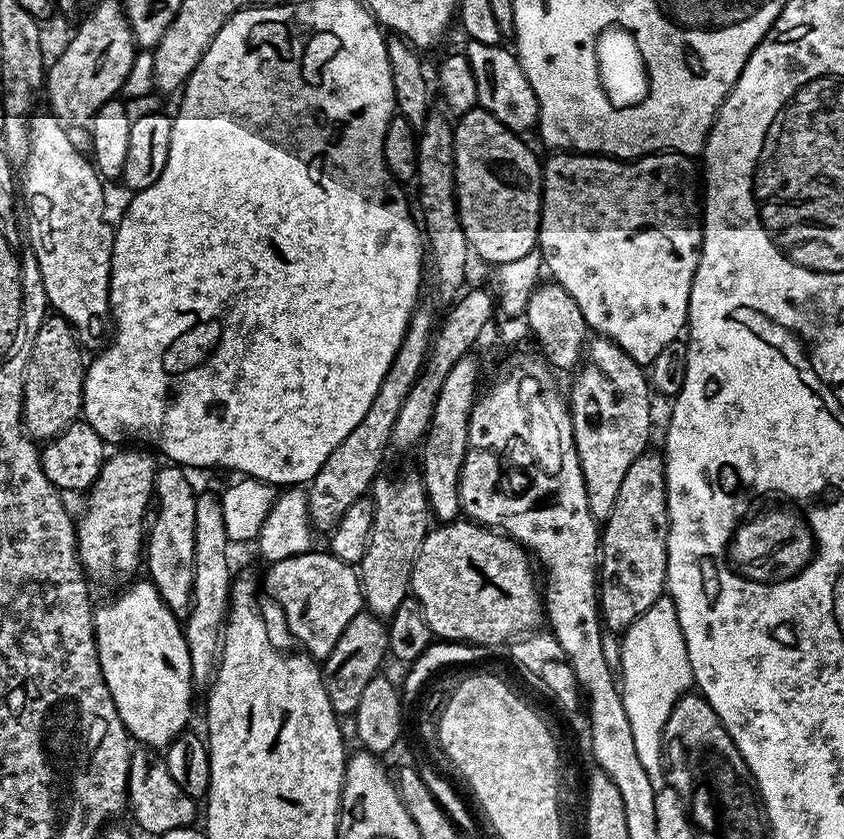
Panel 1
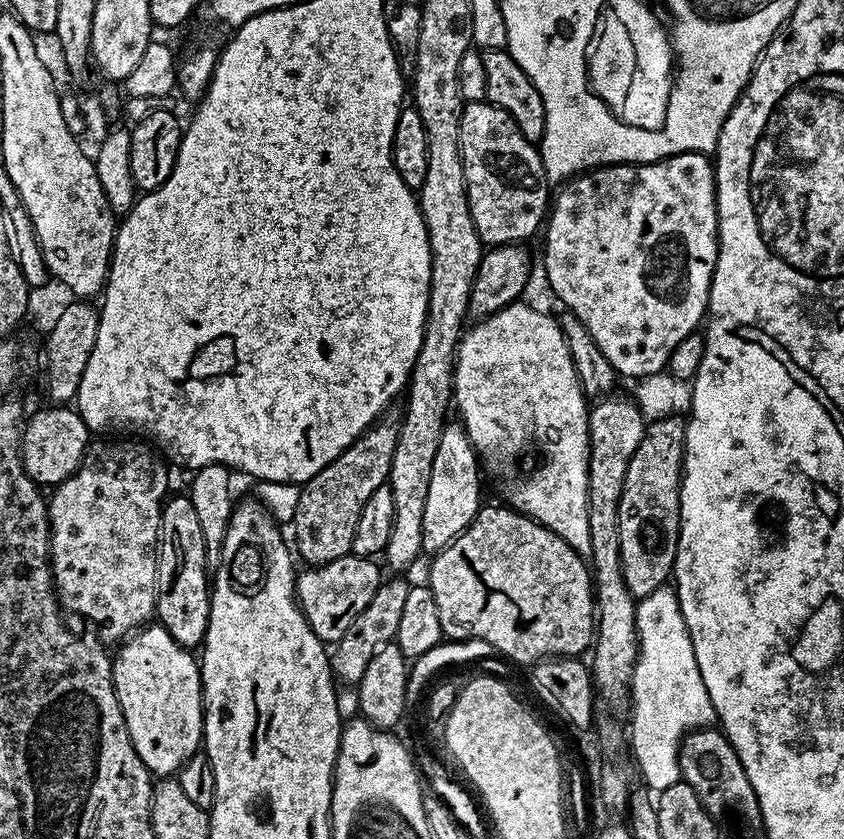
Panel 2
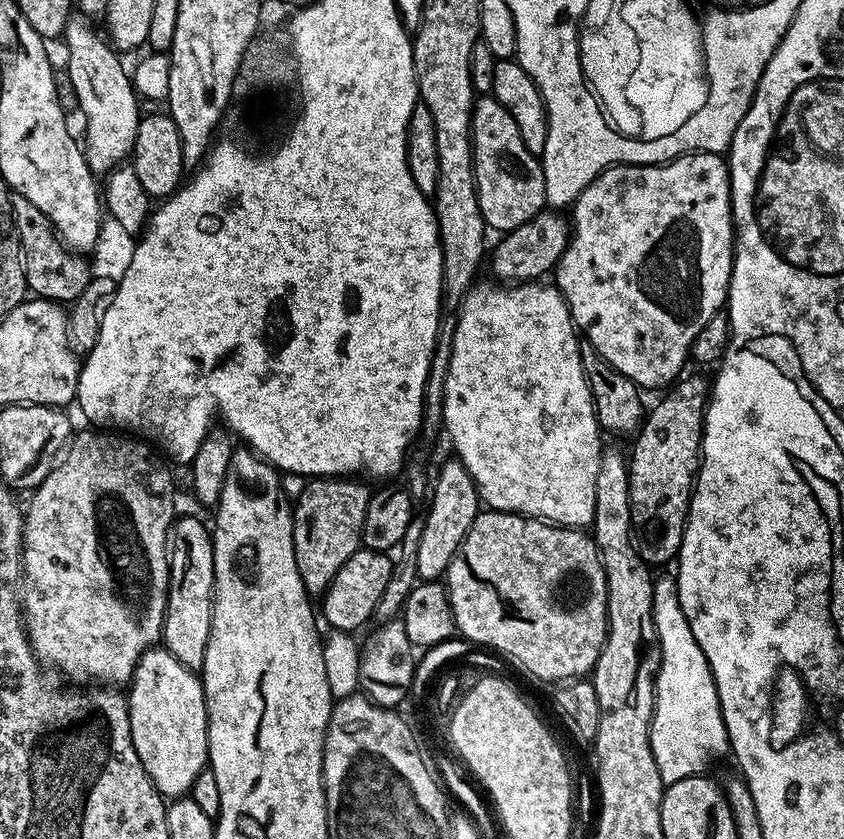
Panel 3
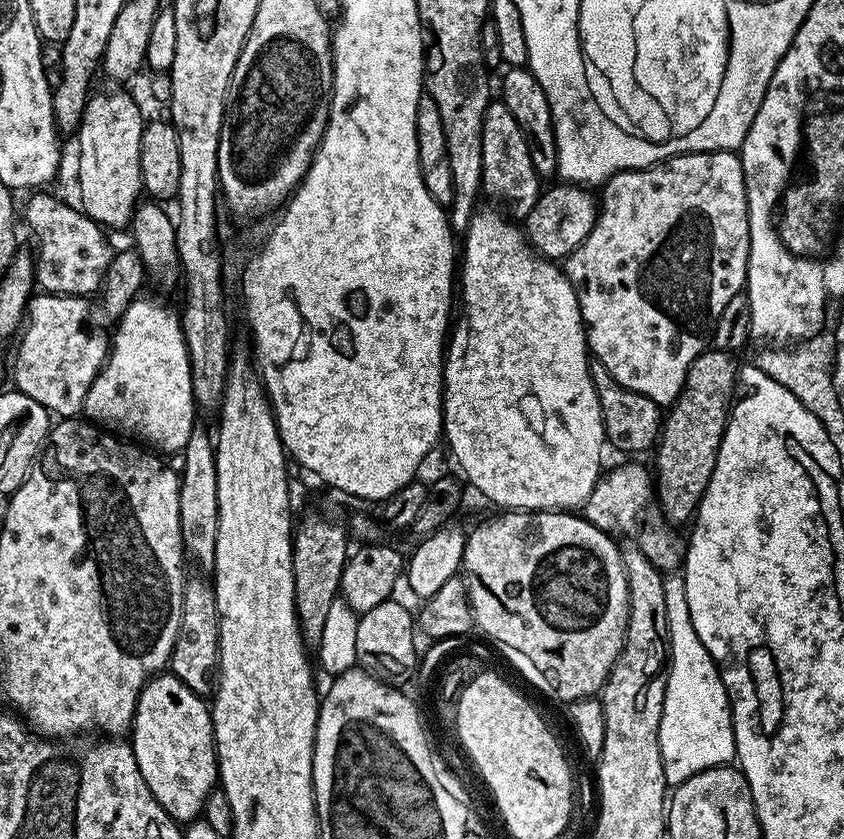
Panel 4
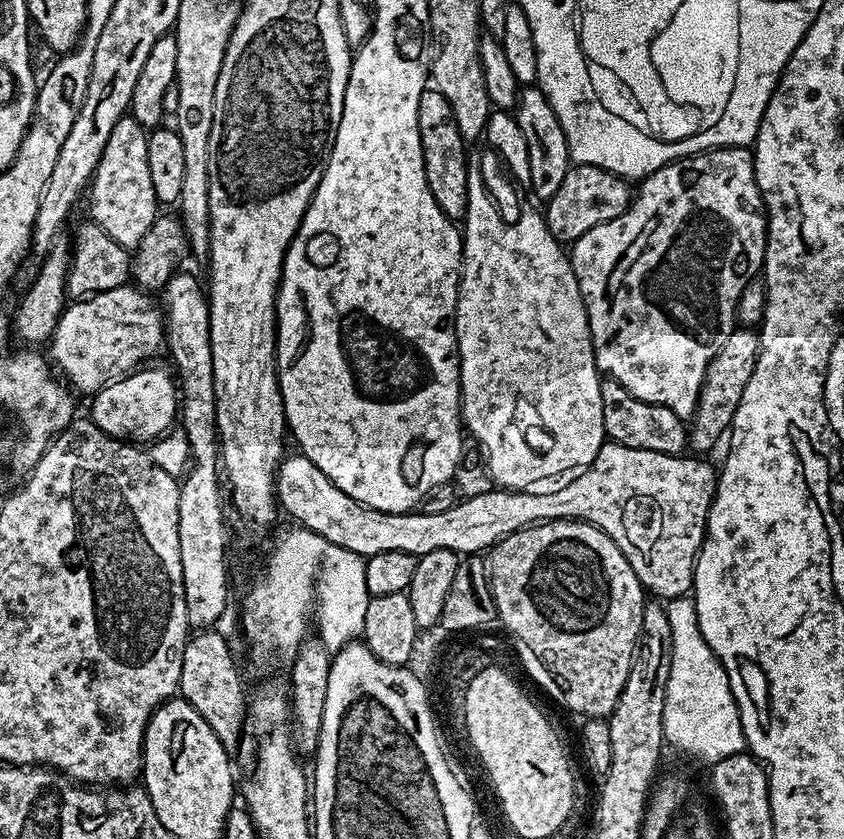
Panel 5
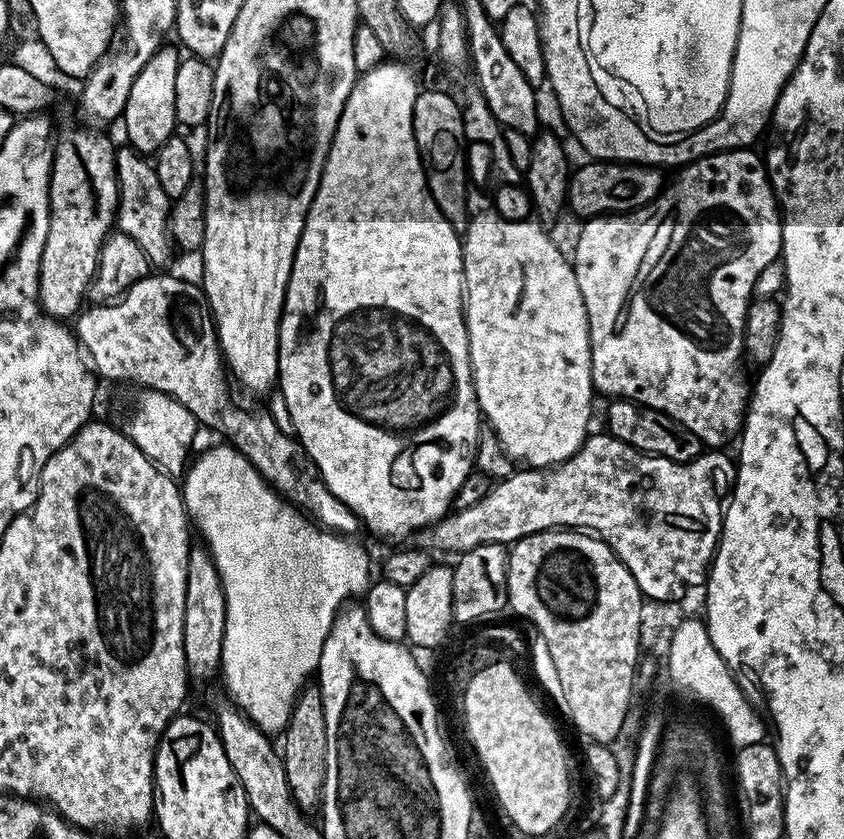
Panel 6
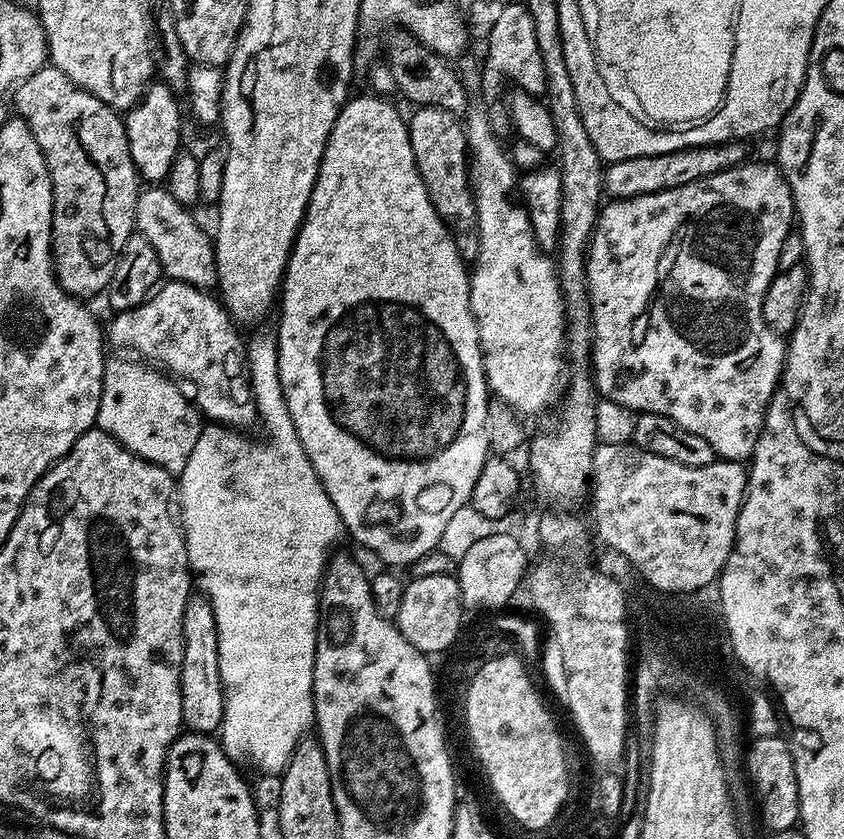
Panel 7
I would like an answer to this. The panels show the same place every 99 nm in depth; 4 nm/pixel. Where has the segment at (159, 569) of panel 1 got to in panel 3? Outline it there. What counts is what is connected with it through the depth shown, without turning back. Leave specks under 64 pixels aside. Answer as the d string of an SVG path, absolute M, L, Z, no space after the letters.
M177 515L172 522L168 549L168 605L162 647L174 654L182 666L203 669L214 614L212 601L215 599L214 550L209 525L204 525L196 516Z

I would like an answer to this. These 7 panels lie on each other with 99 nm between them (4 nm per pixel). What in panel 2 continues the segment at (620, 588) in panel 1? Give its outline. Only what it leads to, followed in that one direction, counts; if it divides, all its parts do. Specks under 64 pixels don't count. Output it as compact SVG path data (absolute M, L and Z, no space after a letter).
M679 415L653 420L647 425L642 434L642 442L638 442L638 450L634 450L634 458L630 458L630 466L626 466L626 482L622 486L622 498L618 506L618 542L620 543L620 561L622 574L626 578L626 586L633 598L649 596L654 590L665 587L669 583L676 566L676 547L680 537L680 477L684 471L684 425L685 421Z

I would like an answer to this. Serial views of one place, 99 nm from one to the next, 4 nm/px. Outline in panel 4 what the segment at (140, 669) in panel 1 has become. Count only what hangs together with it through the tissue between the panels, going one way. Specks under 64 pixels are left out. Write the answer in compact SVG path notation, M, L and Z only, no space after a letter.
M161 674L153 676L149 680L148 685L140 692L140 697L136 703L136 719L132 721L130 729L130 743L132 745L132 753L138 762L138 770L142 770L142 778L146 778L146 786L150 786L150 790L154 794L157 802L169 812L173 820L177 822L191 822L201 815L204 811L204 804L208 801L208 796L218 784L218 765L216 763L216 740L212 736L212 714L209 705L205 703L201 697L194 694L194 690L186 687L177 676L171 674Z

